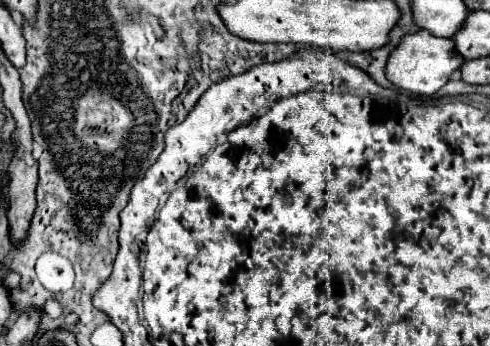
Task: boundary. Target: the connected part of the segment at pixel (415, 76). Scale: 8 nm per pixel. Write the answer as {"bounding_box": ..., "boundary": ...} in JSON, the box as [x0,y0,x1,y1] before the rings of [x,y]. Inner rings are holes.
{"bounding_box":[385,30,465,96],"boundary":[[[419,30],[415,34],[405,36],[403,42],[391,52],[385,72],[395,86],[415,94],[431,96],[449,82],[451,74],[457,72],[463,66],[463,62],[465,58],[457,52],[453,38],[439,38],[427,30]]]}

